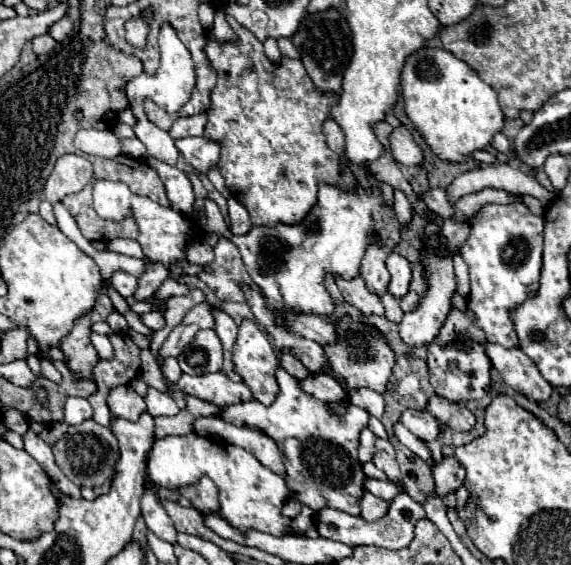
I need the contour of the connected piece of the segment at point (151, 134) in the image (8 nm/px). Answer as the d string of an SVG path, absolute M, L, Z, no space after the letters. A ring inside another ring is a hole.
M131 100L131 110L137 116L137 124L135 124L135 134L137 138L147 146L147 152L171 166L175 166L179 150L175 146L175 140L161 128L157 128L155 124L151 124L143 112L143 106L139 102Z

